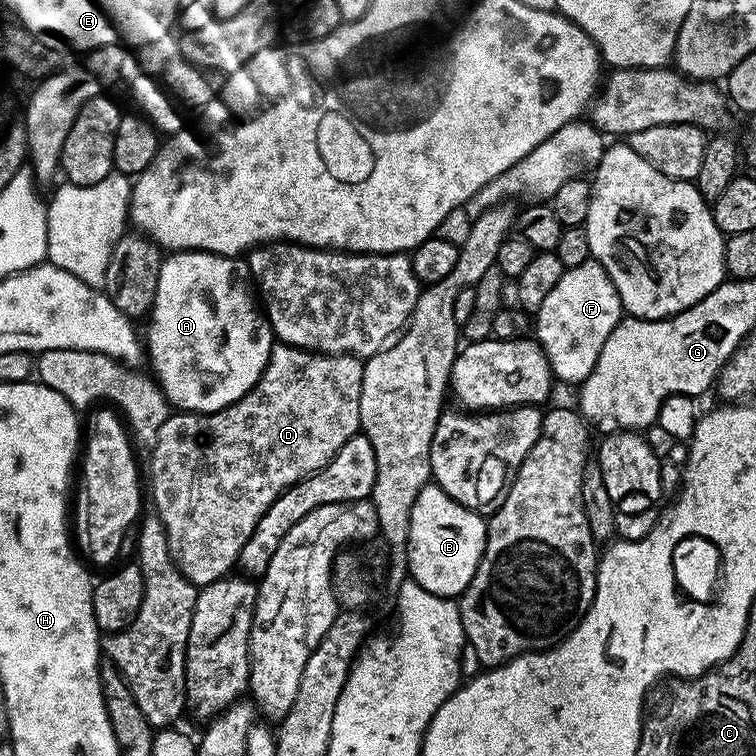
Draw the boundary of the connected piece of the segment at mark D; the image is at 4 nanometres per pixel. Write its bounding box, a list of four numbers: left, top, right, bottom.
[151,343,364,586]

